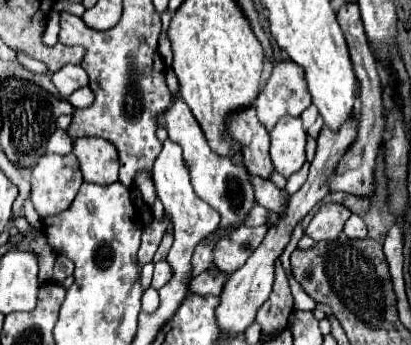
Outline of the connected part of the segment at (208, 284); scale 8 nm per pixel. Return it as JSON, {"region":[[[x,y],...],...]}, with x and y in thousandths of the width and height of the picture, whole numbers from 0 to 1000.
{"region":[[[499,786],[489,797],[479,797],[474,809],[465,809],[465,849],[484,849],[484,855],[533,855],[543,826],[552,814],[552,797],[538,786]]]}

